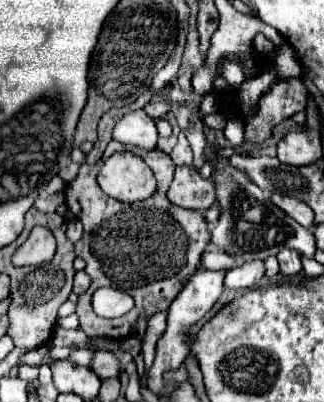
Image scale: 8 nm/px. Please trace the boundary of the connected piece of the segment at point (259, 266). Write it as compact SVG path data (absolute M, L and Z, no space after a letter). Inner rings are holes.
M249 261L245 265L233 267L225 275L225 287L231 287L231 289L255 287L257 283L263 281L263 277L265 277L265 265L263 265L263 261Z

